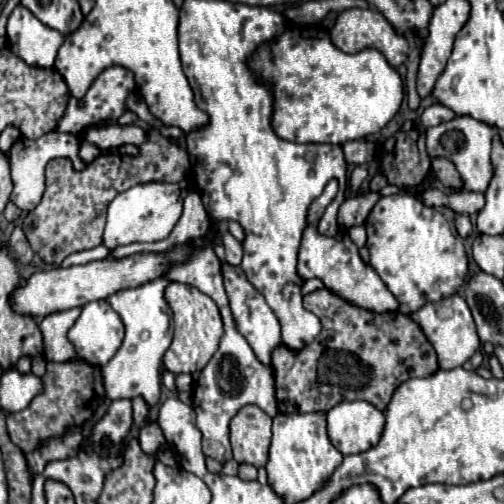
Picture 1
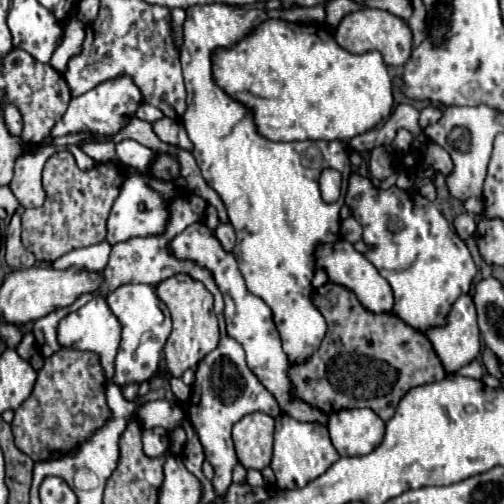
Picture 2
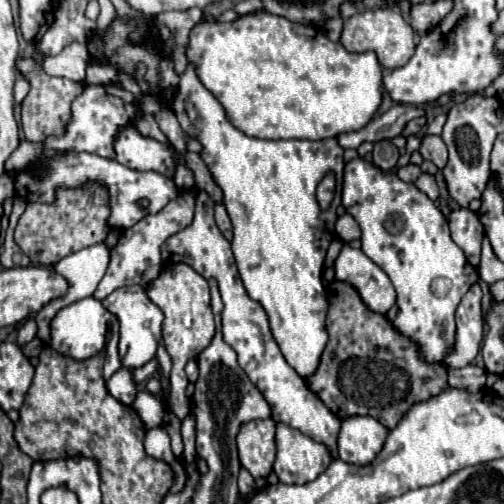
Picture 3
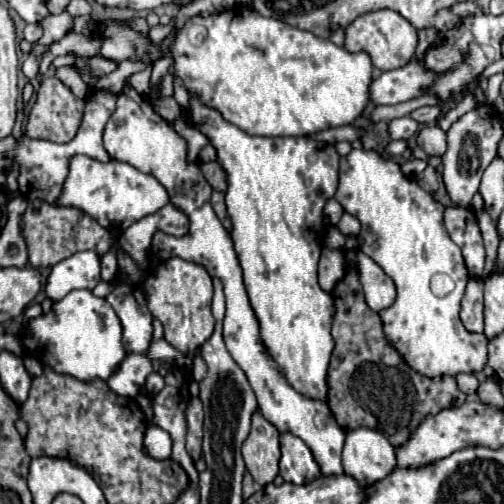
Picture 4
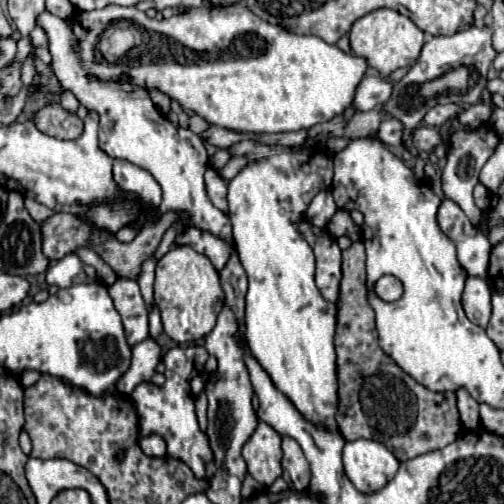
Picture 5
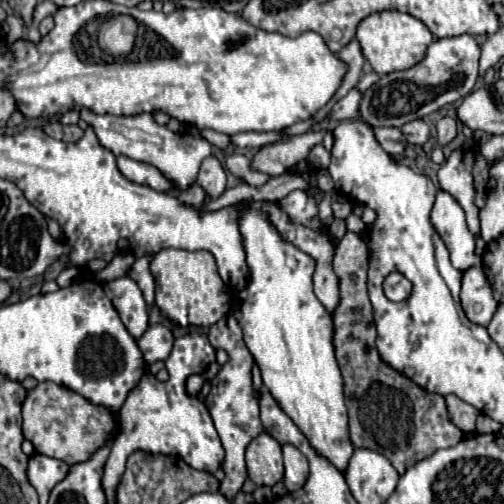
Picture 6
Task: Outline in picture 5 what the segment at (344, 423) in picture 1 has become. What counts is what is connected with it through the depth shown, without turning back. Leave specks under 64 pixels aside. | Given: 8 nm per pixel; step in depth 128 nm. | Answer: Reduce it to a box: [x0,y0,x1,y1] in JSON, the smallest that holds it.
[342,440,398,494]

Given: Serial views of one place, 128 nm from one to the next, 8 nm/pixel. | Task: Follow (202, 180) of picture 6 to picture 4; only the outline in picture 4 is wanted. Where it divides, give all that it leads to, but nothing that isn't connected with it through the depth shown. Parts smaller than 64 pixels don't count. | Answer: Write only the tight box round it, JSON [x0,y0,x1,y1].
[212,190,232,230]

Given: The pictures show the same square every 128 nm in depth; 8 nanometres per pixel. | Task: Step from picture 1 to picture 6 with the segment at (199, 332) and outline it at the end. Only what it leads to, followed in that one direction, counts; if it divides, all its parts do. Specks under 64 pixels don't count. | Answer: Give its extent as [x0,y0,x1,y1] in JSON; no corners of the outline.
[150,248,232,326]

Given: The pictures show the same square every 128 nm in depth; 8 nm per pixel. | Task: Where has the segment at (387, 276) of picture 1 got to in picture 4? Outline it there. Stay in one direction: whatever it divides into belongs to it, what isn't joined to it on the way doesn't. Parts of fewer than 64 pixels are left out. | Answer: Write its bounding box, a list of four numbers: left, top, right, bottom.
[336,148,498,382]

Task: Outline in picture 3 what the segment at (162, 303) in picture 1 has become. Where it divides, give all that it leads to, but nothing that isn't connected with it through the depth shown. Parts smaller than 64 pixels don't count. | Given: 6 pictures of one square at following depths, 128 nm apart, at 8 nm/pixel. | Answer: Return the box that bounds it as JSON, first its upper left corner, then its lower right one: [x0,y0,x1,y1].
[102,288,162,368]

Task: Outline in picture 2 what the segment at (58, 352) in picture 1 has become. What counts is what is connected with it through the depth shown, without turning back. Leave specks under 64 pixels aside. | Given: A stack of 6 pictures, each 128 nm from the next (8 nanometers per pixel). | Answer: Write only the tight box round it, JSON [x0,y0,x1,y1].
[32,296,92,358]

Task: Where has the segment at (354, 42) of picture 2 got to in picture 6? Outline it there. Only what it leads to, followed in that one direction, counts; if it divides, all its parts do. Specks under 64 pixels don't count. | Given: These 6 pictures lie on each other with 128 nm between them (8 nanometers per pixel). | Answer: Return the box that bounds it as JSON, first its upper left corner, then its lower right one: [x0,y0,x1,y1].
[356,10,434,74]

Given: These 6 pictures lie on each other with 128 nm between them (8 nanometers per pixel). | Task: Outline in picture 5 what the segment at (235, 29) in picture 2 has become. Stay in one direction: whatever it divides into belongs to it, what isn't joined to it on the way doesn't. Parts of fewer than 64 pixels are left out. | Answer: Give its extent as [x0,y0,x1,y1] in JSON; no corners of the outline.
[228,140,338,432]

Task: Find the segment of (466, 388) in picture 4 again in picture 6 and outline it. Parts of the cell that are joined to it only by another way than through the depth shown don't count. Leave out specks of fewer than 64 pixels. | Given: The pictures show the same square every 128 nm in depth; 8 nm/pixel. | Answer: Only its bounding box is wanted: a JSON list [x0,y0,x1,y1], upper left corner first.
[444,394,478,432]

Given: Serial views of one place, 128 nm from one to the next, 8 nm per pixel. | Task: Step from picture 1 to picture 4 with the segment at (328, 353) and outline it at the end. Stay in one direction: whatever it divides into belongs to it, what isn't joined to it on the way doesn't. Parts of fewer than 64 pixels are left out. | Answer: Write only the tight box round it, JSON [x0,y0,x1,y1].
[328,264,466,446]

